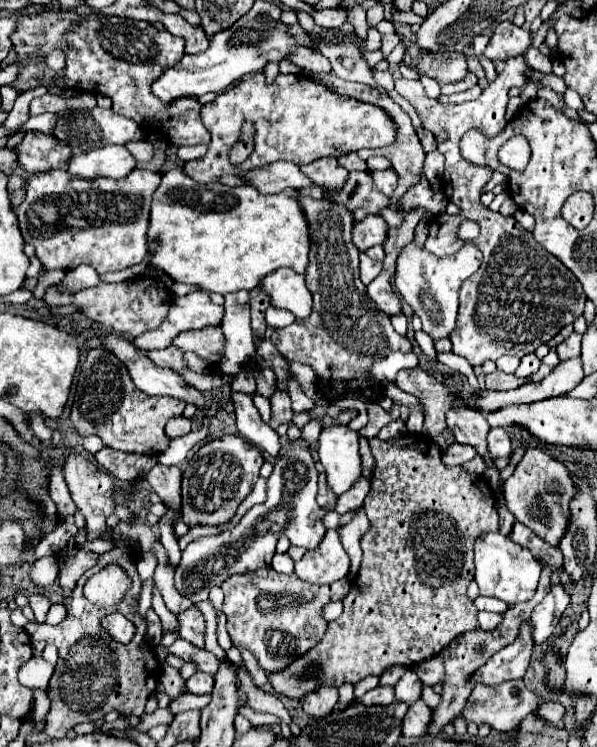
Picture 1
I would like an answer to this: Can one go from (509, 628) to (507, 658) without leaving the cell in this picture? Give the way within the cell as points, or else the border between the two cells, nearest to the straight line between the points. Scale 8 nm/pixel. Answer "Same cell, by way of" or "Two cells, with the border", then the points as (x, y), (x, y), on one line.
Two cells, with the border (481, 666), (494, 653), (505, 649), (508, 645), (514, 644), (518, 635), (521, 634), (521, 626), (526, 621), (529, 621)

